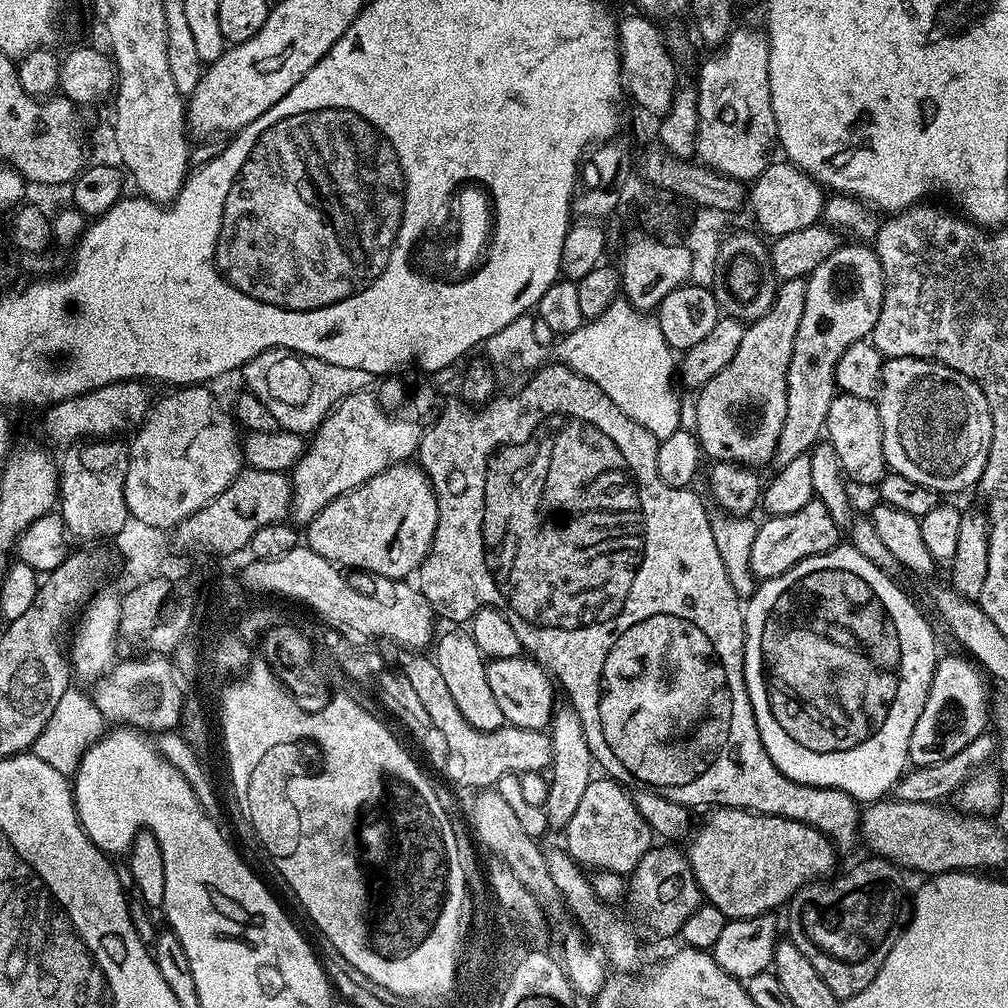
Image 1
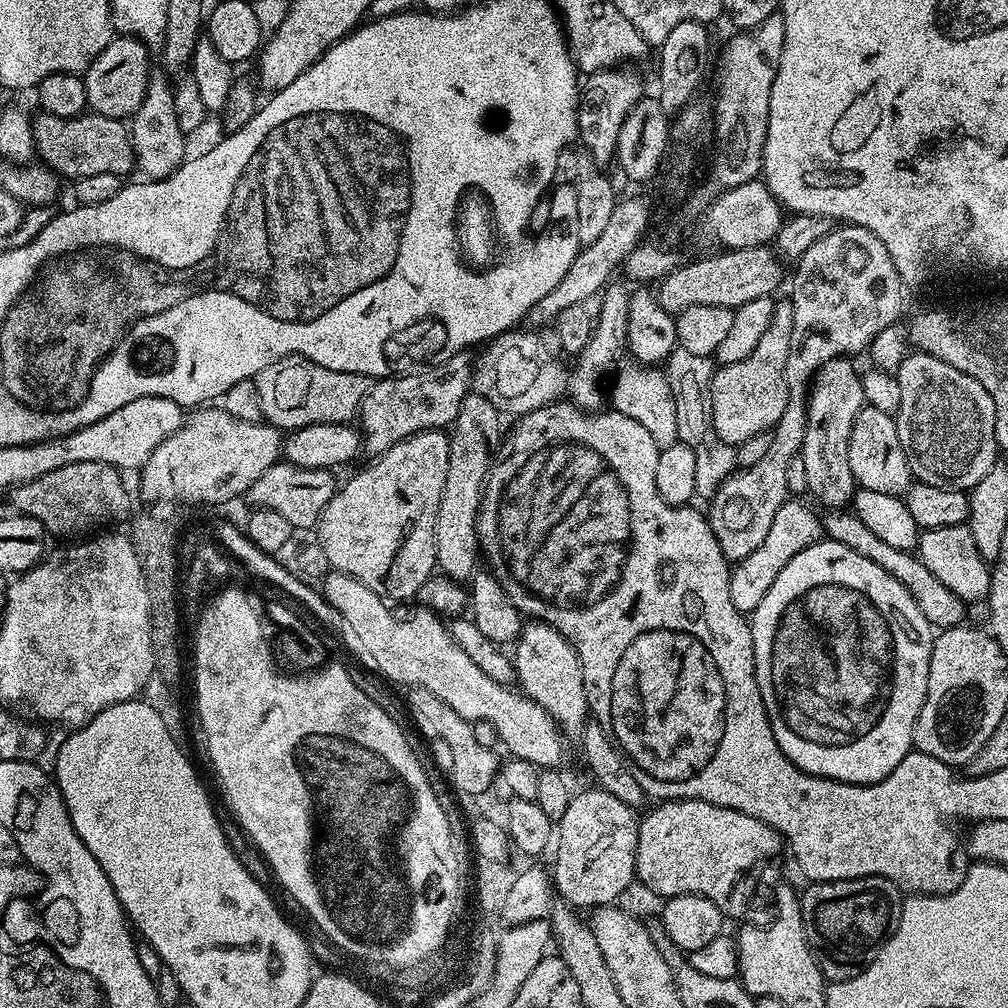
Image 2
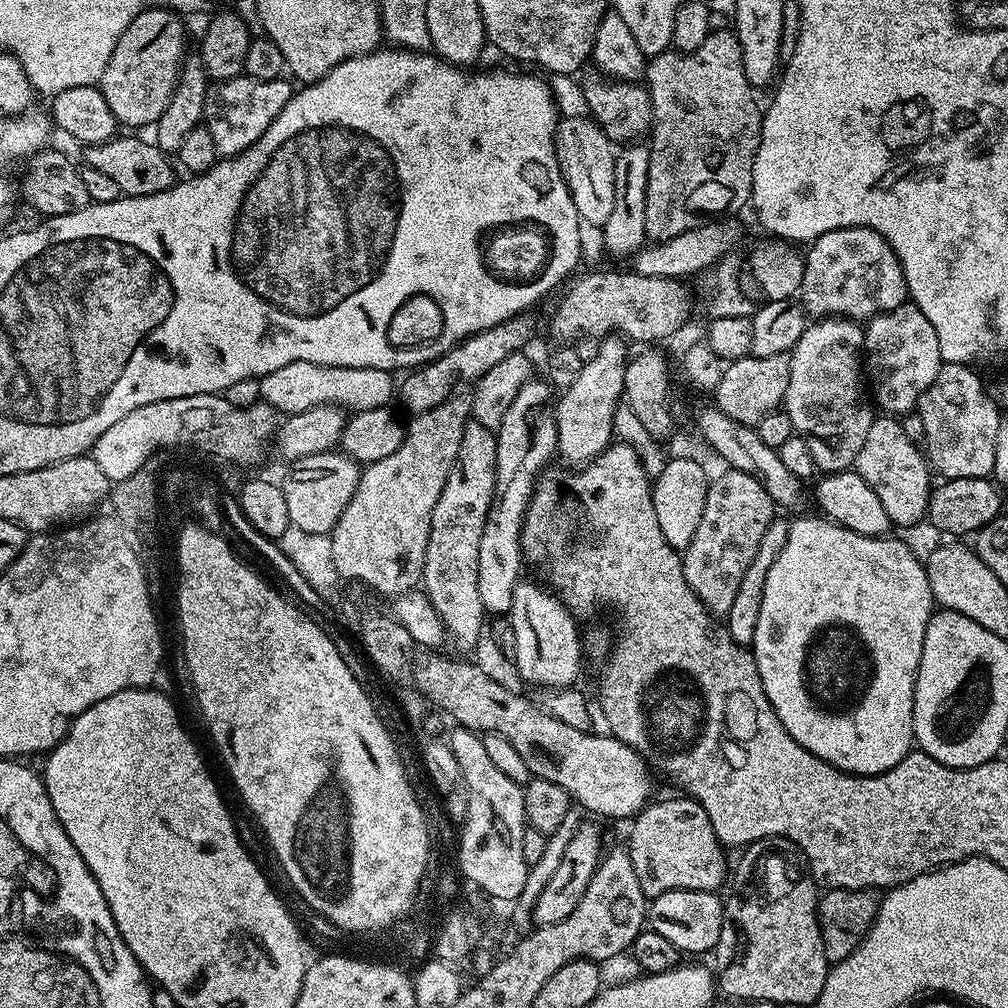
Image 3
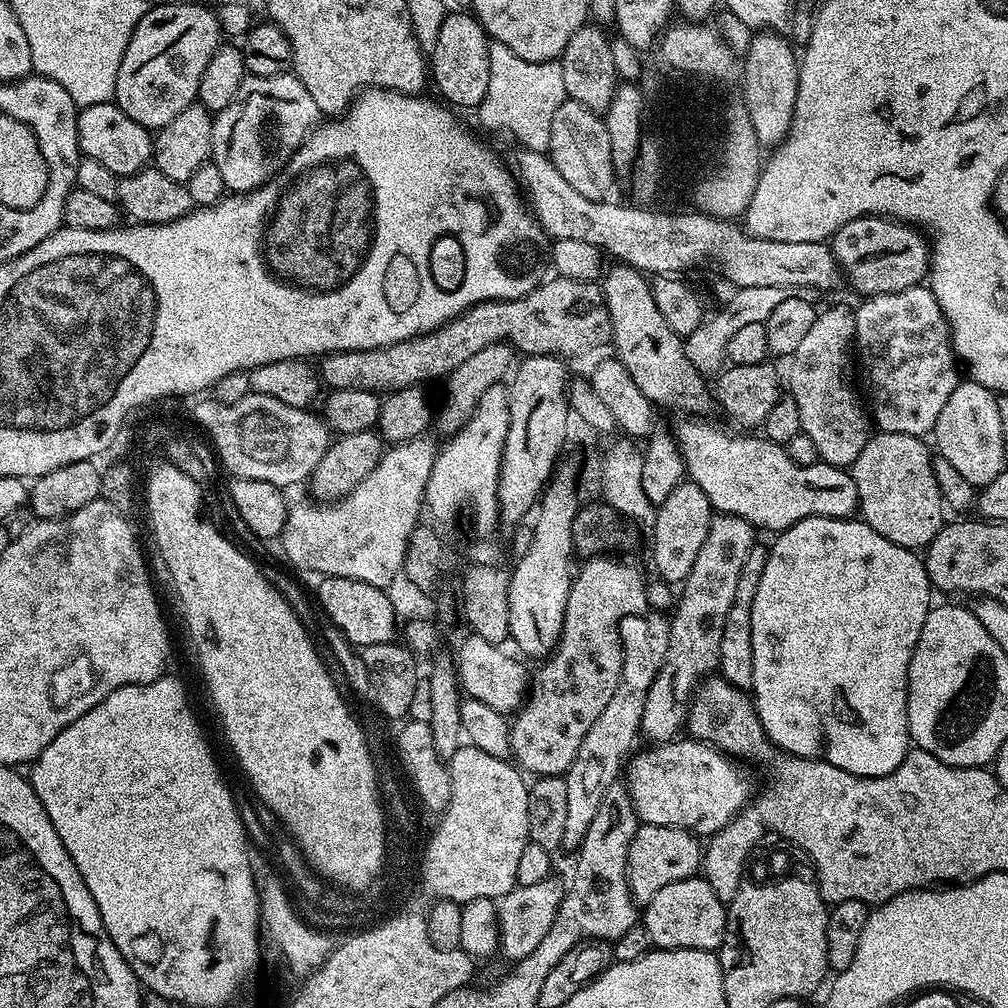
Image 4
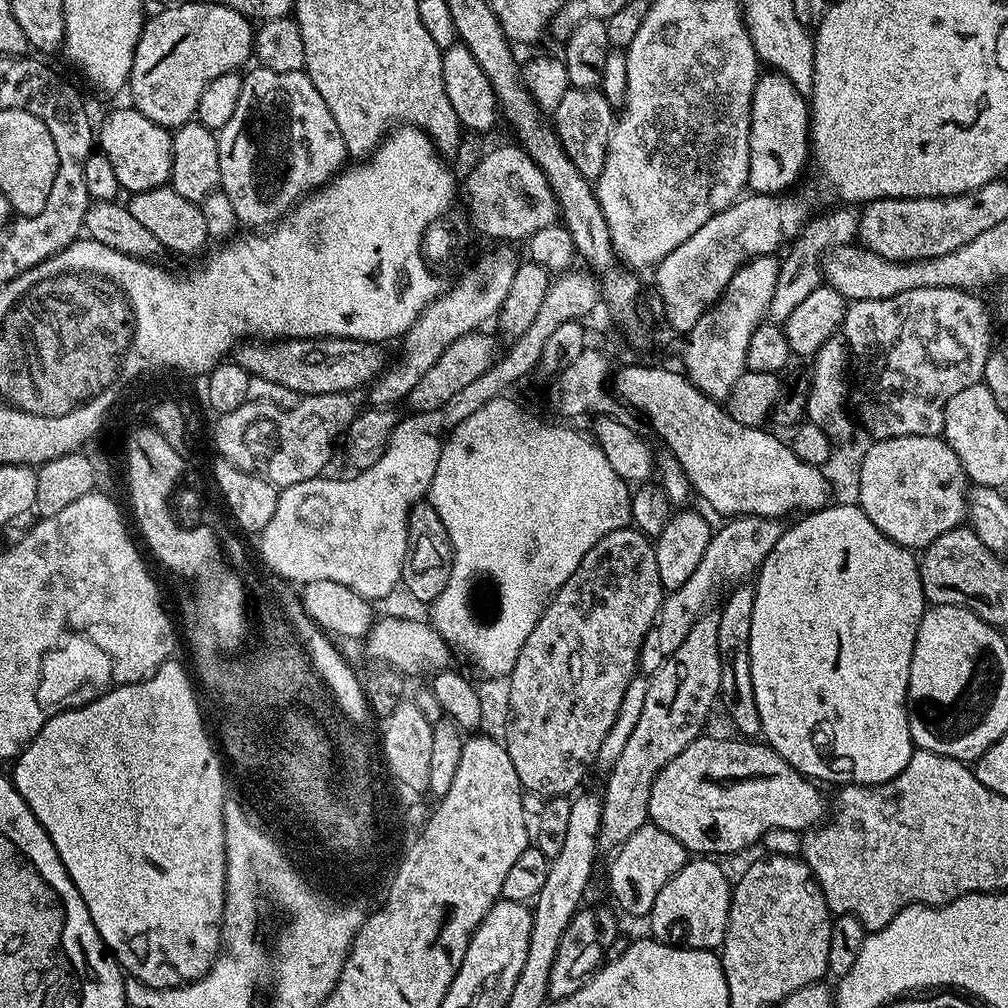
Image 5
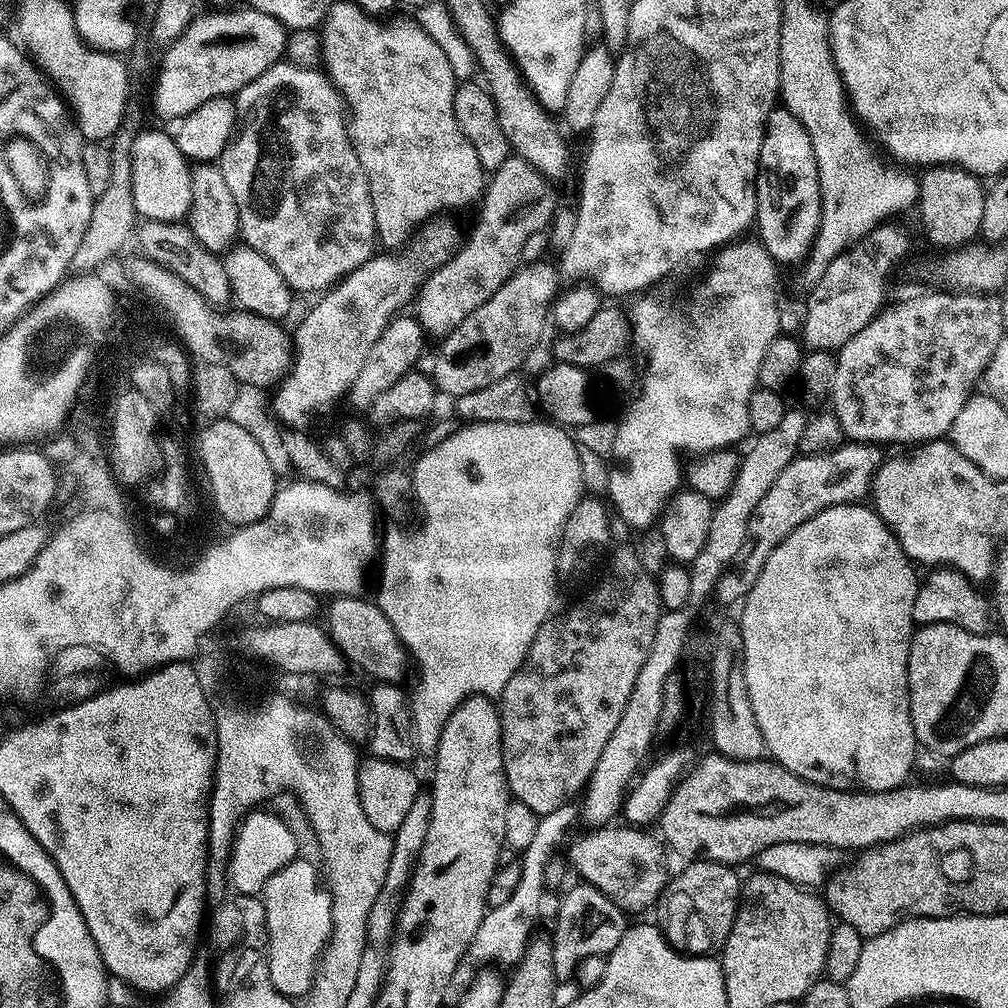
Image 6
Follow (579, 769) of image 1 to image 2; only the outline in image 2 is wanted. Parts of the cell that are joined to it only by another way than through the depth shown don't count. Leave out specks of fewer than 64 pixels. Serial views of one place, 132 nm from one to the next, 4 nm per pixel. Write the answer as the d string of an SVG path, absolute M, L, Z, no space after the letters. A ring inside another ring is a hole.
M525 623L520 629L520 639L514 645L514 667L524 695L538 702L538 706L554 718L565 737L580 738L584 735L584 728L590 721L584 671L574 646L566 637L548 624Z

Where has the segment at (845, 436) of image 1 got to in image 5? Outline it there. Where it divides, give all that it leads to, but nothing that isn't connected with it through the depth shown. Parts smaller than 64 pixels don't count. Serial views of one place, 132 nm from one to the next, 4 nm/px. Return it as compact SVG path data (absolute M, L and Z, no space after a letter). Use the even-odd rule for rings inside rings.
M940 436L873 440L862 458L858 507L886 538L909 550L923 550L934 538L965 523L969 489L958 454Z

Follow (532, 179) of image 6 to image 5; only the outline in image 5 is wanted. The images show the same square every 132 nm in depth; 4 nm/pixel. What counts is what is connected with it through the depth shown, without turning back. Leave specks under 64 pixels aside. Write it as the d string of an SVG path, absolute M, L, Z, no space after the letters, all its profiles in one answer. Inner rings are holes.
M496 246L493 252L488 252L449 292L441 291L437 295L433 304L428 304L426 310L412 323L412 327L406 333L406 341L408 345L404 348L404 357L401 358L400 364L396 364L387 369L379 377L379 380L371 387L372 393L368 396L368 404L372 406L396 406L396 403L407 401L410 390L414 390L414 386L418 386L418 382L422 382L422 374L426 374L426 370L430 370L430 366L434 366L434 362L438 362L438 358L442 358L442 354L449 348L458 338L469 336L471 332L483 329L484 323L488 319L495 317L500 311L502 302L506 302L506 294L510 294L510 285L514 283L514 274L518 270L518 266L522 262L521 257L516 257L515 247L512 246Z

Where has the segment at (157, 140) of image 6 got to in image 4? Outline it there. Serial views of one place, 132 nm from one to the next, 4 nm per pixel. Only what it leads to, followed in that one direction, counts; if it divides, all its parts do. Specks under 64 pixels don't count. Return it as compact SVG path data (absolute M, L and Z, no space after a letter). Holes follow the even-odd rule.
M116 103L83 105L77 114L77 124L81 153L98 158L98 162L114 170L116 176L129 176L149 167L154 156L153 133L134 122L134 118L130 118Z

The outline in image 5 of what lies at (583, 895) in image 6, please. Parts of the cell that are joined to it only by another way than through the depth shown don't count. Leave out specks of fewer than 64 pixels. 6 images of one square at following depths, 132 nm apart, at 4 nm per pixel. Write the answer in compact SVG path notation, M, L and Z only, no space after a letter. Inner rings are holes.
M581 907L580 911L574 914L574 918L562 934L562 942L558 942L558 954L554 958L554 966L550 966L548 983L548 994L552 1000L565 1000L570 998L570 994L578 994L578 990L582 990L597 969L605 963L608 947L618 935L617 913L611 907L588 907Z

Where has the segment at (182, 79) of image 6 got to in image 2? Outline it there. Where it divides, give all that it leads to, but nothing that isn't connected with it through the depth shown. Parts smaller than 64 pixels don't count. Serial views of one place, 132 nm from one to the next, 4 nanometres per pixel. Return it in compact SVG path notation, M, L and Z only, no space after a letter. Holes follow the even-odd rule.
M121 35L113 38L82 74L87 107L100 116L115 120L127 121L133 116L138 106L142 106L142 98L150 83L148 56L150 49L141 40Z

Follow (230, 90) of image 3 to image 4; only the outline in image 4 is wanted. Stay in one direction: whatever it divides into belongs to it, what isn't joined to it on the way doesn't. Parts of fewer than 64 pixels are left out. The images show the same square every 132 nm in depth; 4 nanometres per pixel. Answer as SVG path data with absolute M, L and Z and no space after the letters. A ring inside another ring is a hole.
M283 74L272 77L249 75L242 82L234 102L221 112L215 113L212 121L212 155L211 163L218 166L218 174L222 174L222 182L229 193L239 194L252 192L260 188L266 181L271 180L283 169L311 134L313 128L321 123L322 114L318 106L314 106L314 98L302 86L295 74Z

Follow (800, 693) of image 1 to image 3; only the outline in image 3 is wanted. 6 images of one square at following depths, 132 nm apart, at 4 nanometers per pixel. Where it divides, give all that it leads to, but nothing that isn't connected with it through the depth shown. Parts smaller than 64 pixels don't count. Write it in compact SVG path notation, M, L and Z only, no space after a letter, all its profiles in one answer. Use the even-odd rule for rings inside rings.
M801 515L789 523L786 546L782 546L782 554L774 558L774 566L770 566L770 574L766 574L762 590L762 610L758 610L758 630L754 630L750 651L756 658L766 698L770 698L770 706L778 714L782 726L786 726L794 742L798 742L807 752L822 758L827 764L841 768L843 772L850 772L854 776L877 776L880 772L888 772L894 766L898 766L898 762L902 762L902 758L914 748L914 686L918 662L922 658L926 626L934 611L928 570L921 557L919 560L900 540L892 540L893 538L888 536L863 536L854 530L846 530L840 524L833 524L827 518L808 515Z

